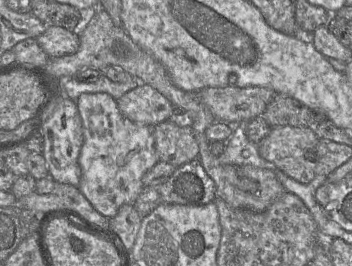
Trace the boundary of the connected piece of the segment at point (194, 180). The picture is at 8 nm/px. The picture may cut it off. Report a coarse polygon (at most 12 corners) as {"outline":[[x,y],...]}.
{"outline":[[199,159],[177,167],[158,191],[166,204],[204,205],[215,182]]}

